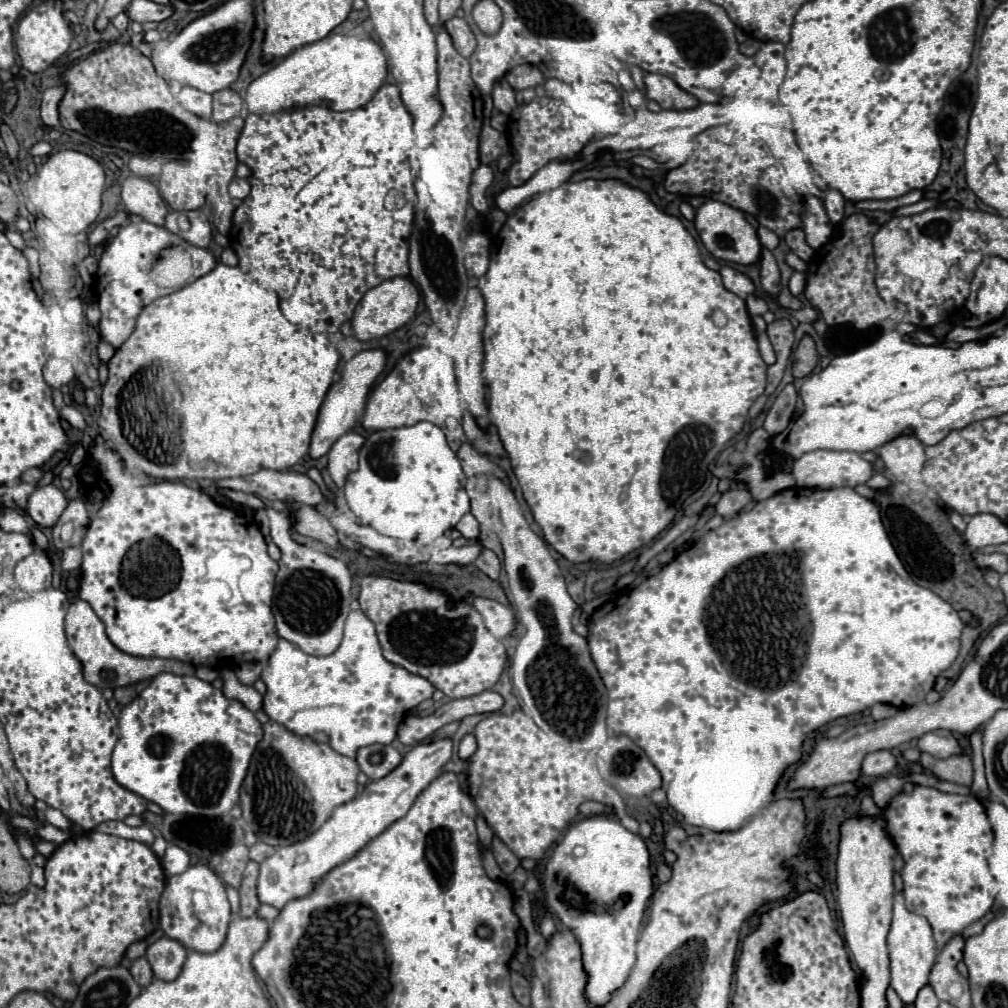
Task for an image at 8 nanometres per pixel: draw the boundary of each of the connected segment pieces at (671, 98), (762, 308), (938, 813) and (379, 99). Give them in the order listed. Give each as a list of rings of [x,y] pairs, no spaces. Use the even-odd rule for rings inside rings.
[[[646,73],[644,75],[644,85],[646,85],[646,97],[656,101],[662,109],[692,109],[698,105],[698,101],[682,91],[670,77],[658,75],[658,73]]]
[[[756,295],[746,297],[746,307],[748,307],[750,315],[764,315],[766,313],[766,301]]]
[[[916,785],[910,793],[898,793],[882,811],[888,835],[894,841],[898,853],[904,859],[902,881],[904,881],[904,903],[912,913],[928,919],[934,931],[936,947],[942,949],[952,935],[962,933],[970,923],[982,919],[994,905],[998,895],[998,883],[994,881],[988,859],[994,845],[994,831],[986,817],[984,805],[972,795],[950,795],[934,787]]]
[[[384,83],[380,91],[372,97],[372,101],[364,107],[358,107],[354,111],[344,111],[336,113],[326,107],[302,107],[302,109],[292,109],[292,111],[282,111],[282,113],[262,113],[254,115],[250,113],[246,117],[246,125],[240,133],[238,139],[238,161],[246,163],[252,169],[252,175],[248,177],[252,191],[244,199],[244,203],[234,211],[232,219],[232,229],[230,229],[230,247],[236,251],[240,263],[238,267],[244,267],[244,273],[252,277],[258,283],[264,283],[266,287],[274,289],[280,297],[280,309],[282,315],[308,331],[316,333],[336,333],[344,321],[348,321],[354,313],[354,307],[360,303],[364,293],[382,281],[390,277],[408,277],[408,237],[412,231],[412,219],[414,219],[414,173],[412,173],[412,161],[410,157],[416,155],[414,147],[414,119],[410,111],[404,107],[400,91],[392,83]],[[390,189],[398,189],[406,197],[406,205],[398,211],[388,211],[384,207],[384,197]]]

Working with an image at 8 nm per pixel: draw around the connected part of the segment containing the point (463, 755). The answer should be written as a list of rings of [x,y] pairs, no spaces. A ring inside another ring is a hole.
[[[468,733],[468,735],[464,735],[464,739],[460,741],[460,747],[458,747],[458,757],[466,763],[466,761],[470,761],[470,757],[474,755],[474,749],[478,749],[476,739],[474,739],[474,735],[472,735],[472,733]]]

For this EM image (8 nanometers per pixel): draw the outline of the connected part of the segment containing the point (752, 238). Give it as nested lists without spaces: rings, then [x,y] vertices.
[[[706,201],[698,211],[696,211],[696,219],[694,219],[696,231],[704,243],[704,247],[722,261],[728,263],[738,263],[738,265],[754,265],[760,261],[762,255],[762,245],[758,241],[758,233],[756,229],[746,221],[744,213],[720,203],[720,201]]]

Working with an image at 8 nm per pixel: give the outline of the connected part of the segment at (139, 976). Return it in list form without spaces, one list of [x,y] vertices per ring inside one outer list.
[[[140,957],[140,959],[132,961],[130,973],[132,973],[132,977],[138,981],[138,985],[140,985],[140,987],[146,987],[146,985],[150,985],[150,981],[154,979],[154,975],[152,975],[152,969],[150,969],[150,963],[146,961],[146,957]]]

